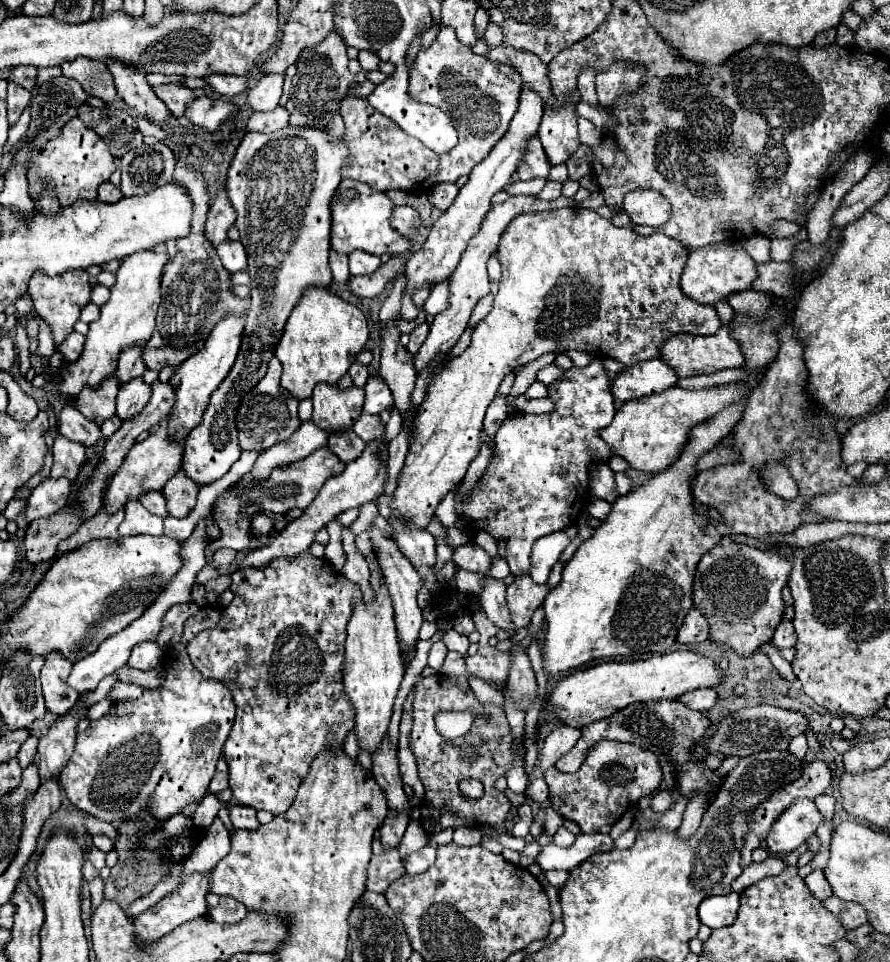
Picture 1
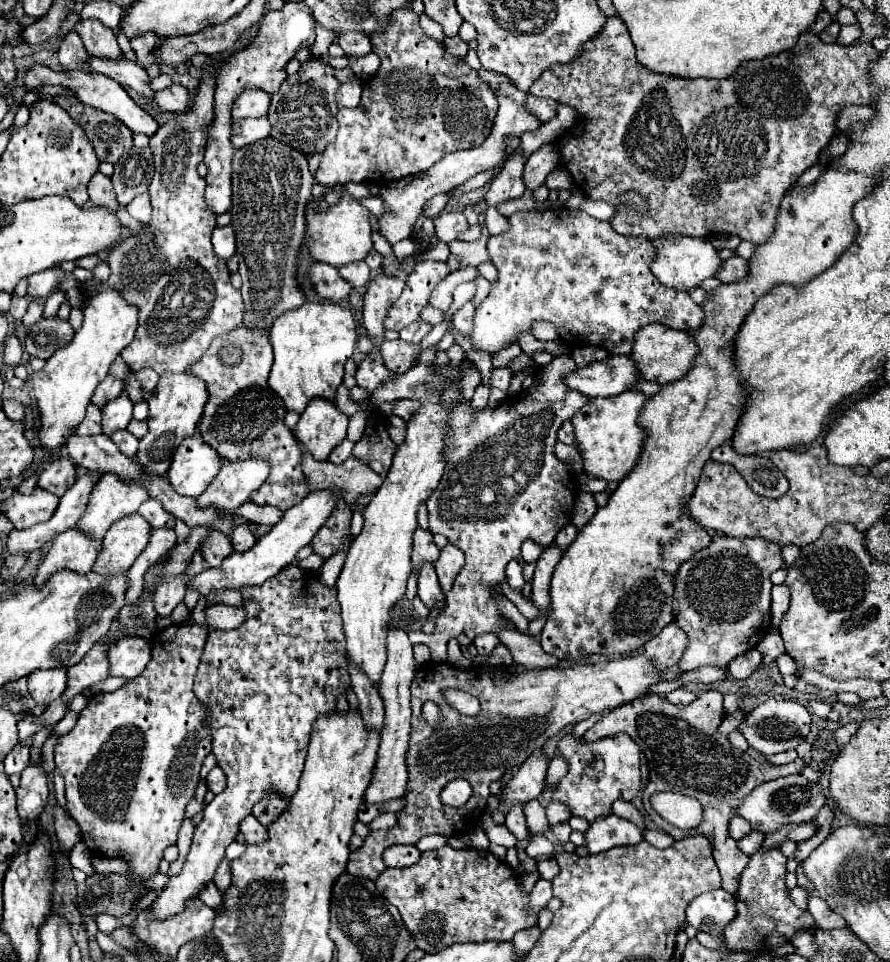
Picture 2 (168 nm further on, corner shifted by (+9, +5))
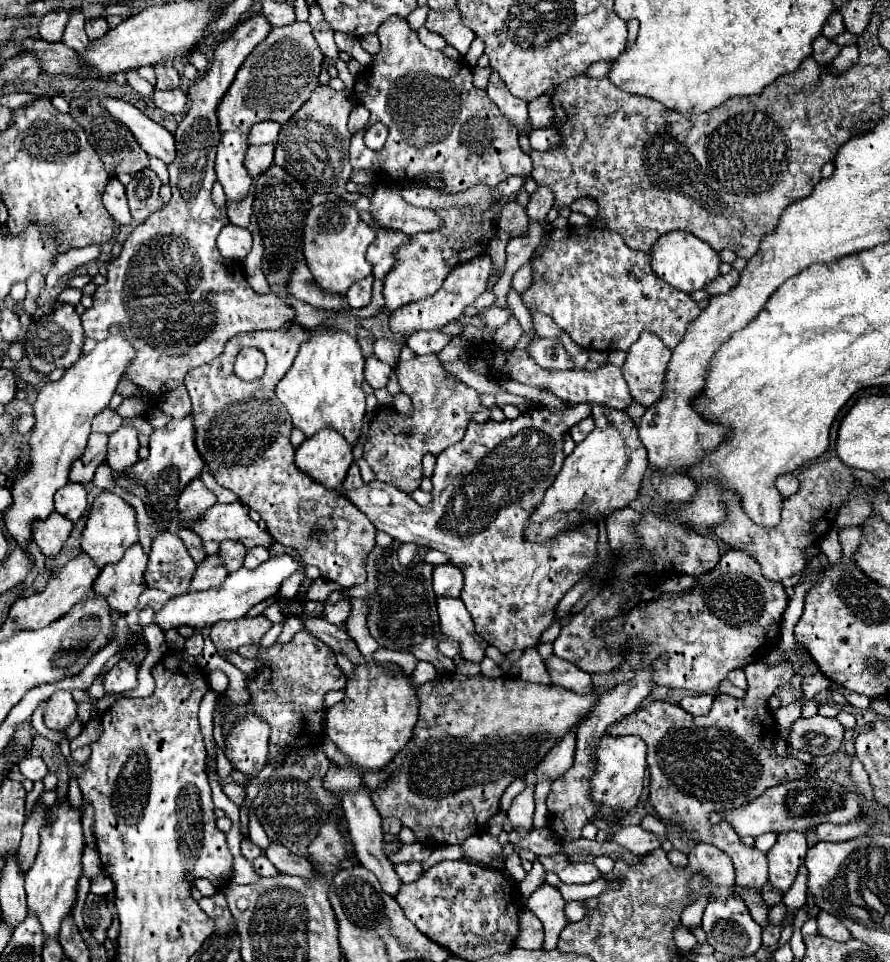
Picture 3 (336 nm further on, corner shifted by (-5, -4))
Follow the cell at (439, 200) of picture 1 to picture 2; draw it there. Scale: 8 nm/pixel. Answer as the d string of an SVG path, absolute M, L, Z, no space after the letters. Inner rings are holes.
M438 194L438 196L430 198L430 200L422 206L422 214L428 216L428 218L434 218L434 216L438 216L438 214L444 210L446 202L448 202L448 196L446 196L446 194Z

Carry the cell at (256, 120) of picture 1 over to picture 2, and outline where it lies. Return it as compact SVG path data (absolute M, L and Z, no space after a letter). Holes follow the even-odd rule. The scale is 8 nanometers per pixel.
M266 116L262 118L246 118L242 122L234 122L232 126L232 146L242 148L246 144L254 144L270 134L270 122Z

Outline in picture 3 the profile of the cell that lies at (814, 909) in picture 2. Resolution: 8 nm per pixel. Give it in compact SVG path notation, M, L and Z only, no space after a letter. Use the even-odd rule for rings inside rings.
M820 911L818 913L818 933L824 937L830 937L834 941L848 941L850 939L850 931L844 927L844 923L840 923L840 919L836 919L834 915Z

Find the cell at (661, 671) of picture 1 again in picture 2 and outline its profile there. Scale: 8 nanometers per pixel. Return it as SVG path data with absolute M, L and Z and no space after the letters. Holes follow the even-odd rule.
M628 656L628 658L616 658L616 660L606 660L590 666L574 666L574 668L530 668L526 672L512 672L512 670L492 670L478 666L476 676L472 670L460 670L450 662L426 662L418 666L418 672L412 680L412 730L410 730L410 746L406 752L406 768L408 768L408 788L406 794L402 796L406 800L406 806L398 812L398 828L386 830L388 840L380 840L380 832L370 832L364 838L364 844L360 850L350 854L348 862L348 872L354 876L362 876L368 880L376 880L382 874L382 852L384 848L392 844L416 844L422 836L430 834L440 834L440 836L450 836L450 824L454 822L466 822L466 818L478 818L488 800L488 786L494 780L500 780L504 772L510 770L510 766L520 766L532 752L542 750L546 740L550 740L554 734L558 734L564 726L568 724L578 724L586 718L590 718L596 712L612 710L620 704L632 702L638 696L644 696L648 686L660 682L660 670L654 668L646 658L642 656ZM444 688L458 688L464 690L480 700L480 714L478 716L464 716L458 710L450 708L444 702L442 690ZM426 700L432 700L440 712L442 712L442 724L430 726L422 718L422 704ZM454 778L466 778L472 786L472 798L466 802L462 808L448 808L440 802L440 792L442 788L454 780Z

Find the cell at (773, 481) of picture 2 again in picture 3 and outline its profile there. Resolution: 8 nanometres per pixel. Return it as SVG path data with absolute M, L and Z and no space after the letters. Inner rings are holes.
M792 473L780 475L776 479L776 489L780 491L780 495L784 495L784 499L788 499L790 495L794 495L798 491L798 479Z

